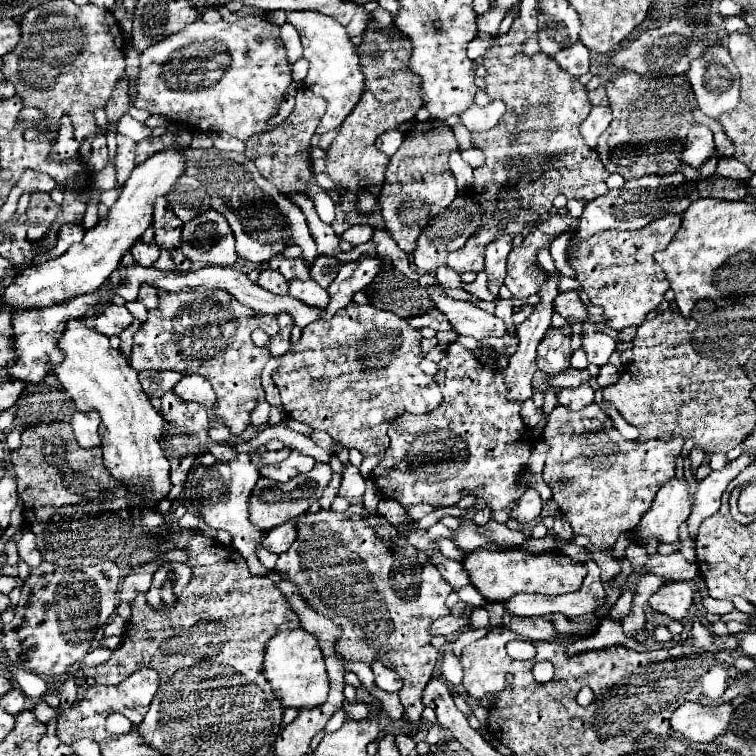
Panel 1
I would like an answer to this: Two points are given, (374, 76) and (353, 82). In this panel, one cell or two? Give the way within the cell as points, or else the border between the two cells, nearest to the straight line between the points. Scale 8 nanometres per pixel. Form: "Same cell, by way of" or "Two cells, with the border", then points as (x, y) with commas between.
Two cells, with the border (337, 130), (345, 120), (345, 117), (348, 117), (349, 113), (355, 108), (365, 90), (365, 76), (360, 68), (360, 57), (356, 46)

